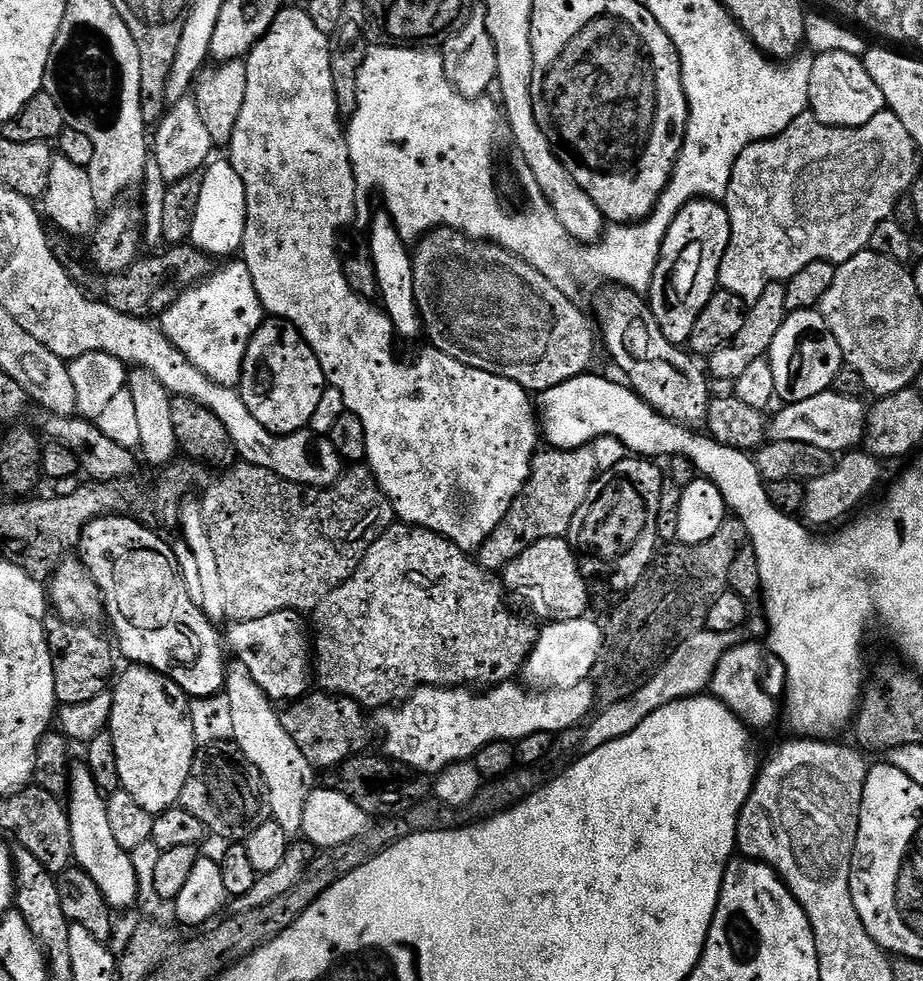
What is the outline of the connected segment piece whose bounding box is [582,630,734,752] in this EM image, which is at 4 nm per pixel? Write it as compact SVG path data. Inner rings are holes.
M696 632L690 638L681 640L671 652L668 653L667 660L660 665L659 670L652 675L649 680L644 682L635 692L630 693L626 698L618 702L603 707L602 712L597 711L595 715L587 721L586 729L582 736L582 748L584 752L598 750L598 746L606 746L606 742L614 742L618 738L626 738L654 710L662 710L675 700L681 700L687 696L701 695L711 685L712 675L726 650L731 648L734 643L733 633L730 632ZM600 712L600 713L599 713Z

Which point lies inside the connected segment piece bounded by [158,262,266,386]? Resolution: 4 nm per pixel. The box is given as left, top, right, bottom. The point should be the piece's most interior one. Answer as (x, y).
(213, 323)

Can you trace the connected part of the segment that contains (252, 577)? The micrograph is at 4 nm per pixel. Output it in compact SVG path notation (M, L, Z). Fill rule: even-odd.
M240 462L237 468L232 468L221 480L216 480L207 485L208 493L202 496L204 518L208 521L208 533L214 542L214 554L218 554L218 574L222 578L222 590L226 590L228 612L237 616L237 621L257 620L266 618L266 614L275 612L297 611L301 614L311 613L330 595L338 586L342 586L356 572L356 567L370 550L370 546L383 532L388 531L394 523L392 503L388 501L386 493L380 489L376 475L367 466L356 466L353 472L345 471L334 486L327 488L314 488L306 484L295 484L282 478L277 472L263 468L251 462Z

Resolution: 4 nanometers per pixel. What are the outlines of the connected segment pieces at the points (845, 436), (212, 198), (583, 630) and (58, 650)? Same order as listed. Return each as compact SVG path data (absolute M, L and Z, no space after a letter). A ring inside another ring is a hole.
M831 390L832 392L816 392L813 391L811 394L813 396L808 396L805 398L805 400L796 400L793 402L793 404L788 404L785 406L784 409L781 410L780 413L777 414L775 417L774 415L771 417L770 420L770 432L771 435L773 436L773 439L775 440L785 440L786 442L806 442L810 446L818 446L822 450L826 450L827 452L833 453L833 454L843 454L849 450L855 449L857 447L856 444L865 439L866 433L868 431L868 426L870 423L870 408L869 405L864 405L863 404L863 399L861 399L860 396L847 396L845 392L839 391L839 390Z
M227 159L207 165L202 176L202 198L198 198L198 210L194 214L191 243L213 258L239 253L244 247L246 234L246 186L238 170Z
M592 618L557 620L545 625L545 628L539 629L534 650L522 669L523 675L528 675L527 683L548 688L573 688L578 682L589 679L597 671L602 659L603 627L599 623L595 624Z
M60 622L60 623L64 624L56 624L54 626L51 625L50 631L48 633L48 645L50 646L50 650L52 651L52 665L54 666L54 678L56 679L57 701L59 701L61 705L88 702L92 698L97 698L98 695L102 694L103 692L109 691L110 681L113 679L112 676L112 648L114 652L113 641L111 644L111 642L108 641L107 638L104 637L102 633L95 632L94 629L88 628L92 626L89 626L87 623L84 622Z

